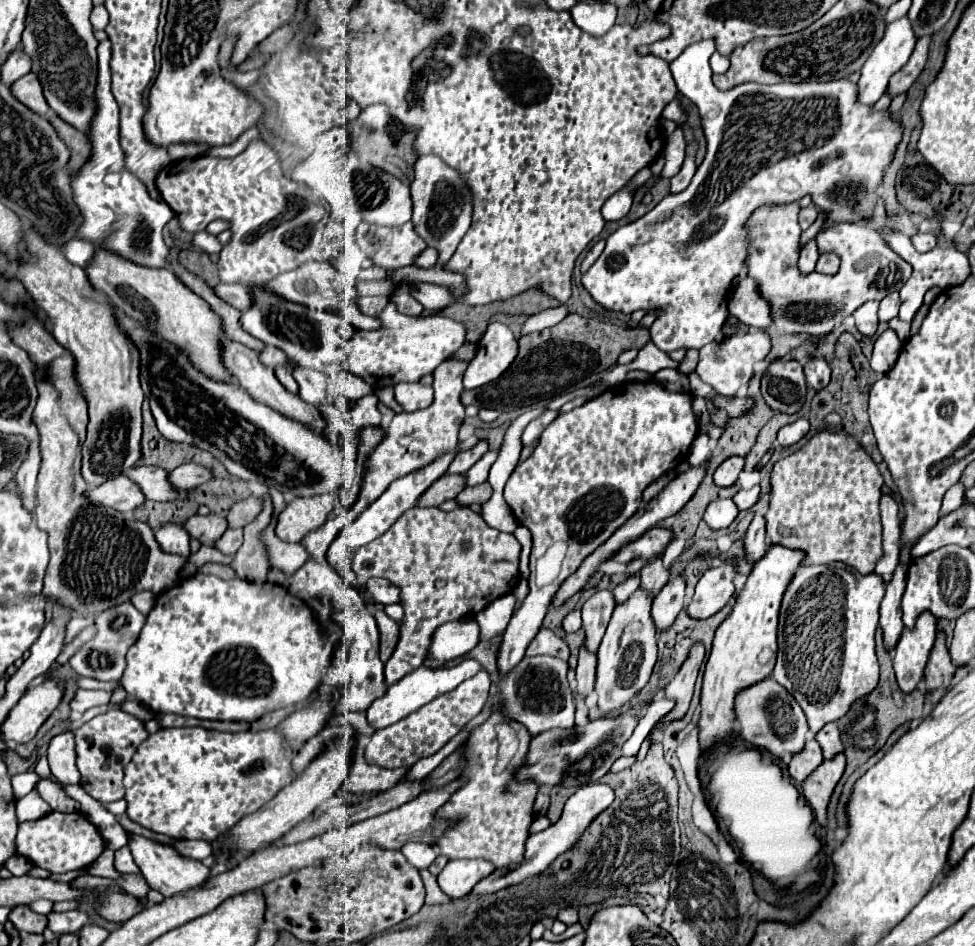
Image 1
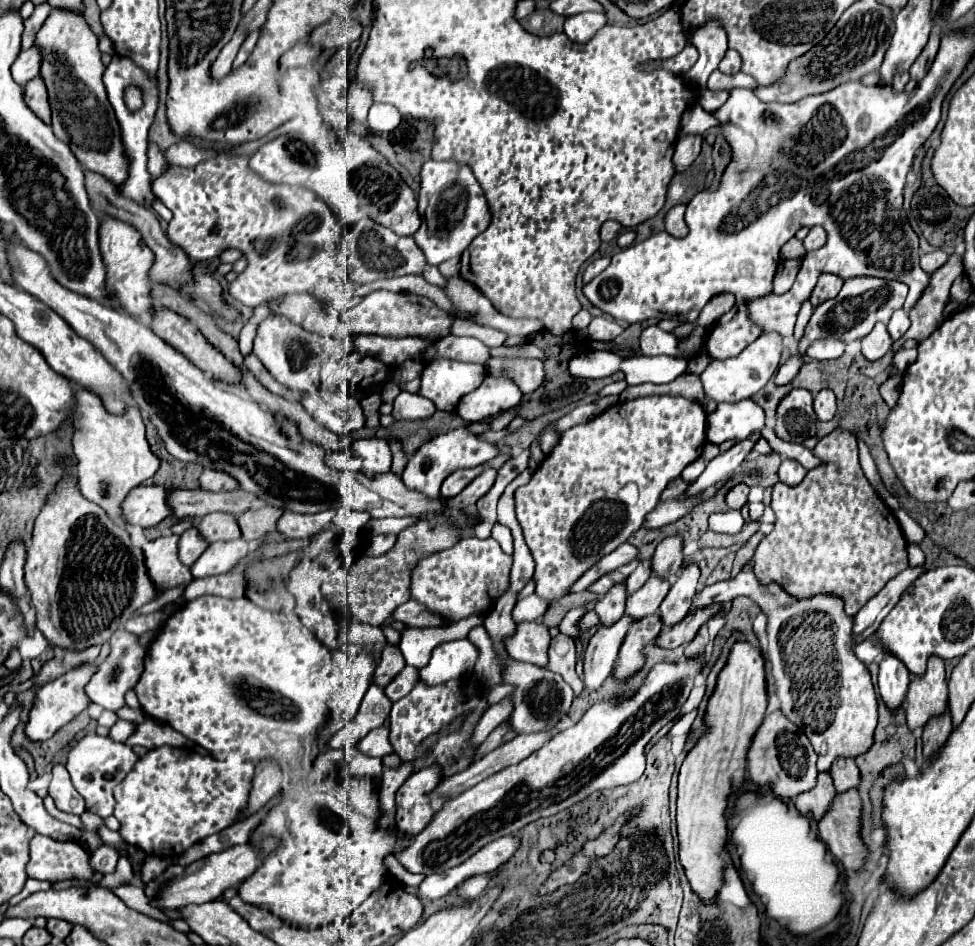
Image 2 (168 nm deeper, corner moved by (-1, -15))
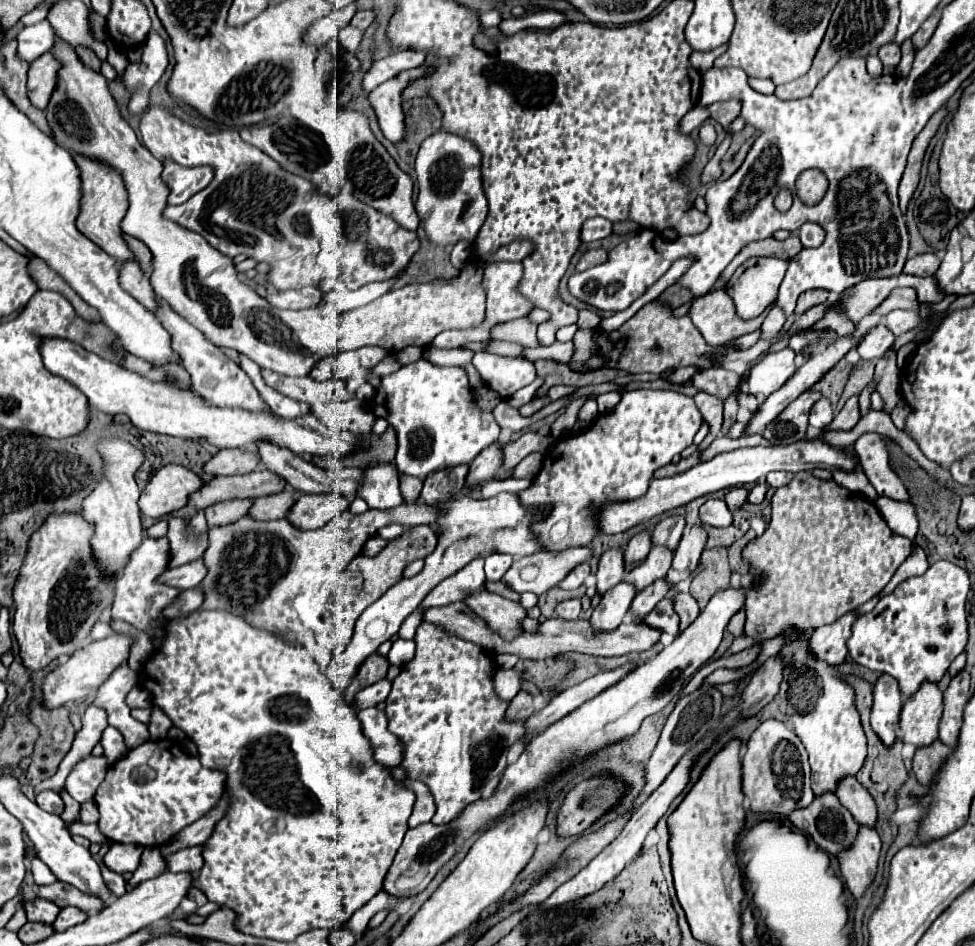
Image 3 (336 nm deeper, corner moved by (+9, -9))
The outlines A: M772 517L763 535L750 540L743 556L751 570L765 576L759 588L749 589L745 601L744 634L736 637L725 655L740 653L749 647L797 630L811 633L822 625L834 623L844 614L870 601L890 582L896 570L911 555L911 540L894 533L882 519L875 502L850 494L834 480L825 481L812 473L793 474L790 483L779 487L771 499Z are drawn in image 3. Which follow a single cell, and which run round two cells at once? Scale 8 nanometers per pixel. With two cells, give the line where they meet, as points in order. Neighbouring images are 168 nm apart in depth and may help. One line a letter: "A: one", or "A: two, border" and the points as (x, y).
A: one

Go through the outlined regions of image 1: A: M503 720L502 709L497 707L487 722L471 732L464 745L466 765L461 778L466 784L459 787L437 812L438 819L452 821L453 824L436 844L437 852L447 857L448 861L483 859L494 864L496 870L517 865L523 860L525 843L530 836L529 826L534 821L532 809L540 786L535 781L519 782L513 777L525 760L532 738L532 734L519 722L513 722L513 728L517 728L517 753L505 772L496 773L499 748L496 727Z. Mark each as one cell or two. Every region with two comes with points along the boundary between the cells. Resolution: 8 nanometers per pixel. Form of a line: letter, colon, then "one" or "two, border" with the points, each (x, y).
A: one

